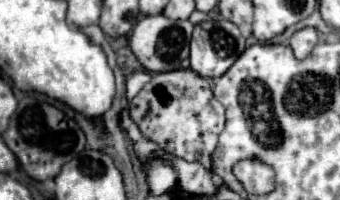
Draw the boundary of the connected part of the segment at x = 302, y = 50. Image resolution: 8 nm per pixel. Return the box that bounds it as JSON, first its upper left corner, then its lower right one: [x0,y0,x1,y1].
[290,28,318,60]

